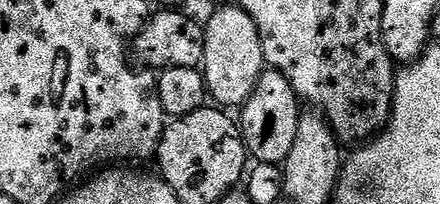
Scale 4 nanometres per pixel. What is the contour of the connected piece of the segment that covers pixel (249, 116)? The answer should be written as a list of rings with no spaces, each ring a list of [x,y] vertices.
[[[272,69],[261,72],[251,97],[239,111],[241,138],[245,141],[246,152],[256,162],[284,164],[287,153],[291,153],[291,144],[295,142],[295,132],[299,130],[299,121],[303,114],[303,107],[300,106],[302,104],[295,89],[291,89],[291,81],[287,81],[283,73]]]

